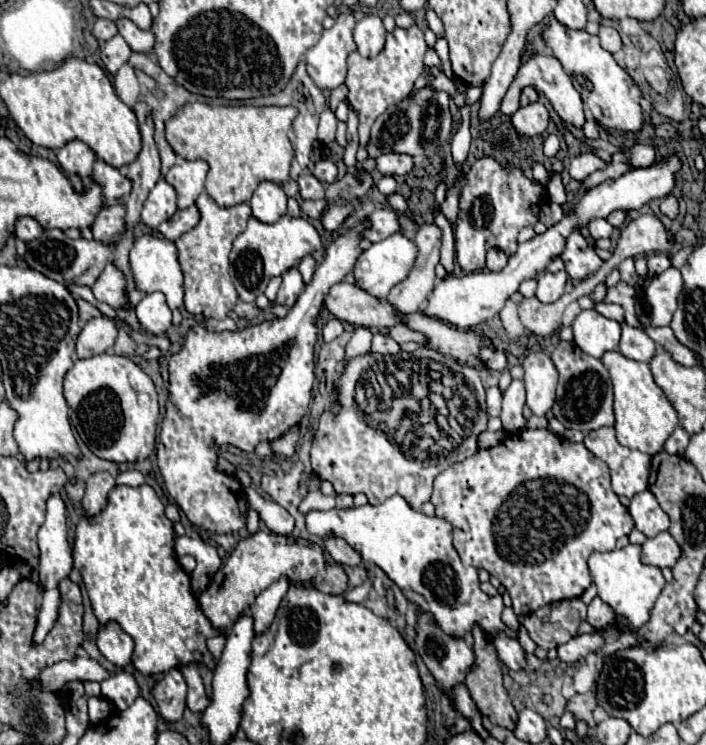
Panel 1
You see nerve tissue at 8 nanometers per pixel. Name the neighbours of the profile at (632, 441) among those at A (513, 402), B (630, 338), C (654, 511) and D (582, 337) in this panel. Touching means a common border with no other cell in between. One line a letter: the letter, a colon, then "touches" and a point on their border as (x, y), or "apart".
A: apart
B: touches (631, 359)
C: apart
D: touches (608, 351)

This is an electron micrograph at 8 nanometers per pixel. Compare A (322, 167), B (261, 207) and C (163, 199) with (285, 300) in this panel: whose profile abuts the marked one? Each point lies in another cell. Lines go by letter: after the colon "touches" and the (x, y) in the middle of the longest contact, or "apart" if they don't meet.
A: apart
B: apart
C: apart

